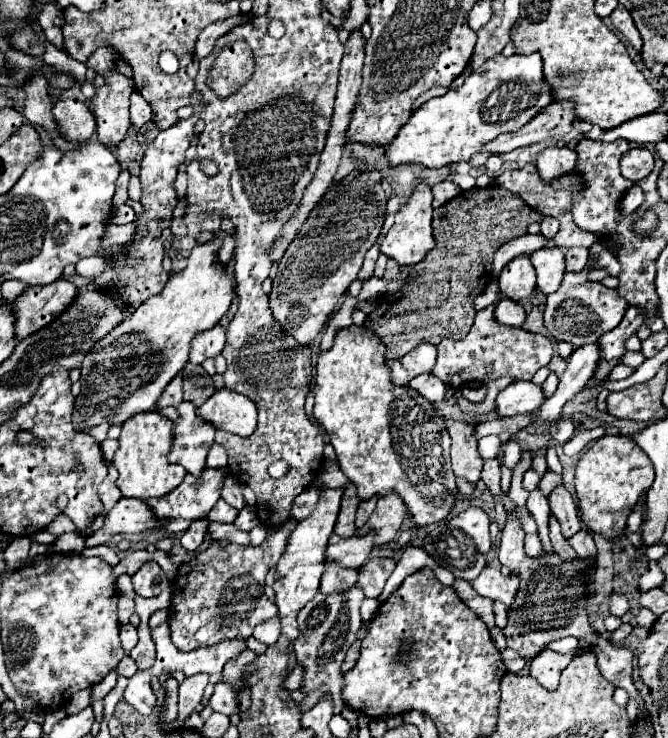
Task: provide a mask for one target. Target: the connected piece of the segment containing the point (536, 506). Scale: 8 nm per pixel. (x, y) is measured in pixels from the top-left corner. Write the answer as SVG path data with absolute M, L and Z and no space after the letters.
M539 489L529 493L527 509L533 513L533 517L539 525L539 537L541 537L541 543L543 543L543 551L553 553L553 547L551 547L551 541L549 541L549 525L547 525L547 521L549 521L549 503L547 503L547 499L543 497L543 493Z

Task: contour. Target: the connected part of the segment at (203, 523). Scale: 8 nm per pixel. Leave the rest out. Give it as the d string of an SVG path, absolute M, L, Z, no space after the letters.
M199 519L199 521L195 521L185 533L183 533L183 537L179 539L181 541L181 545L187 549L187 551L197 551L199 549L199 545L203 543L203 539L205 539L205 529L207 529L207 519Z

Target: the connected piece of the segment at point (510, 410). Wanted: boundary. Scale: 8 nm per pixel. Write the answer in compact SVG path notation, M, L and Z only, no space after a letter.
M517 381L503 389L495 399L495 413L499 417L513 417L517 413L533 413L545 401L539 385L531 381Z

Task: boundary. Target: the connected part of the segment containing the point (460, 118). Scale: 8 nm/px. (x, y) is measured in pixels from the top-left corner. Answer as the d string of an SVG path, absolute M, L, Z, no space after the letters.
M539 53L513 57L495 55L475 69L459 89L429 99L421 109L417 109L399 135L385 147L385 155L393 167L401 163L443 167L457 161L469 161L485 143L493 141L501 133L519 131L527 121L531 121L531 117L539 115L551 103L551 89L547 89L547 83L543 81L543 63Z

